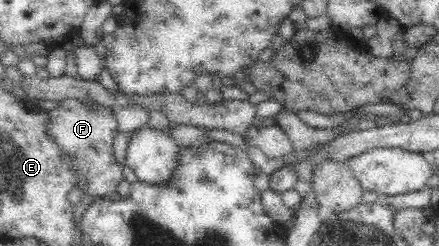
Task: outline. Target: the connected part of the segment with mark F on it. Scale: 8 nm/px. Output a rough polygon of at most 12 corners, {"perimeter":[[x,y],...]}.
{"perimeter":[[62,98],[41,130],[57,146],[80,211],[116,191],[126,163],[113,108]]}

